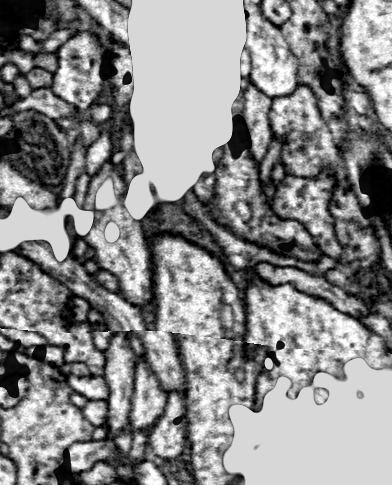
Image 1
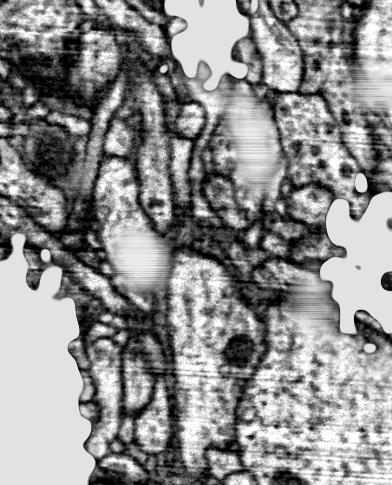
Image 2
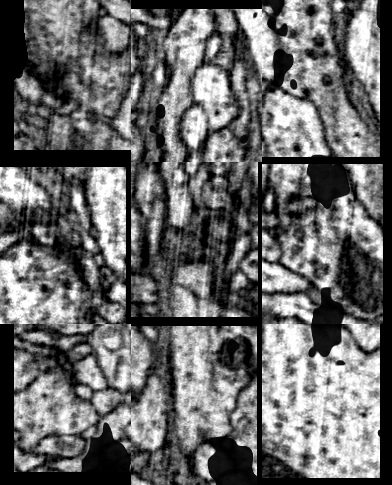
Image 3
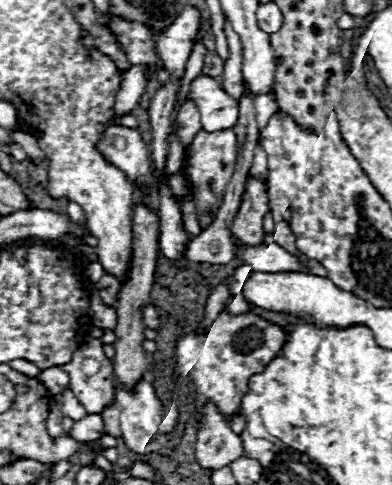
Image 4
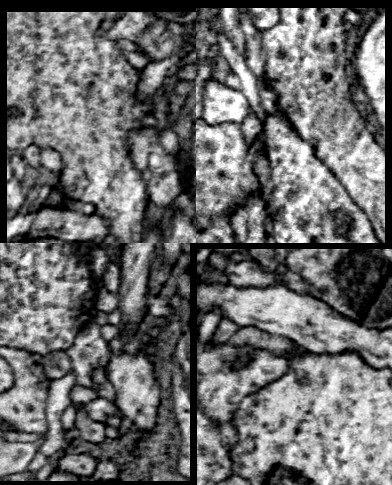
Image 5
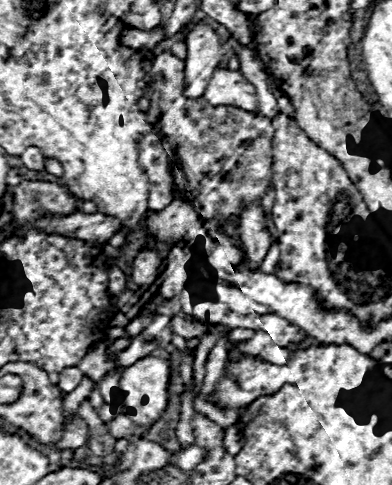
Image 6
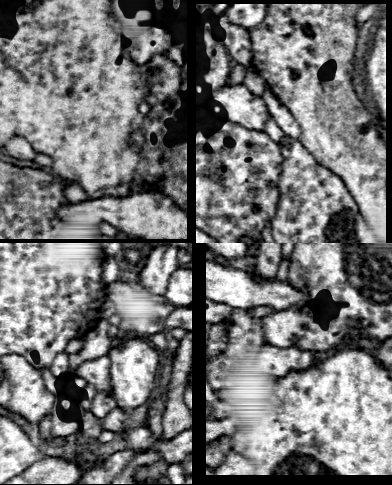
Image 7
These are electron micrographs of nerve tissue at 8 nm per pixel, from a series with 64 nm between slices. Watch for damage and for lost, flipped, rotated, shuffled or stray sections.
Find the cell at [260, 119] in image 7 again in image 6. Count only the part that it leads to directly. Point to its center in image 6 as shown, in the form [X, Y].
[226, 89]

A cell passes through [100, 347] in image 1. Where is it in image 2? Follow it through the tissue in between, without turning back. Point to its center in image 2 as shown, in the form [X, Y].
[96, 330]

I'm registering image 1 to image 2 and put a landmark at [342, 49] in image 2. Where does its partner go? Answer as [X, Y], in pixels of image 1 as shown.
[331, 48]

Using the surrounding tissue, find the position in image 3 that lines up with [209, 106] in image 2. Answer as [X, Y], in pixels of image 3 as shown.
[209, 115]

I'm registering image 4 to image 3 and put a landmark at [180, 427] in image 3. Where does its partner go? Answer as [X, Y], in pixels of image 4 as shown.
[192, 412]

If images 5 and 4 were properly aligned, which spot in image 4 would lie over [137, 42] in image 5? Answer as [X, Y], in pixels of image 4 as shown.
[122, 44]

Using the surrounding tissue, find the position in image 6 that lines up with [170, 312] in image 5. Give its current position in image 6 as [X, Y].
[183, 326]

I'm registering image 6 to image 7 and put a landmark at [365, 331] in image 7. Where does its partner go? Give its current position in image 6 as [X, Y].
[349, 331]

